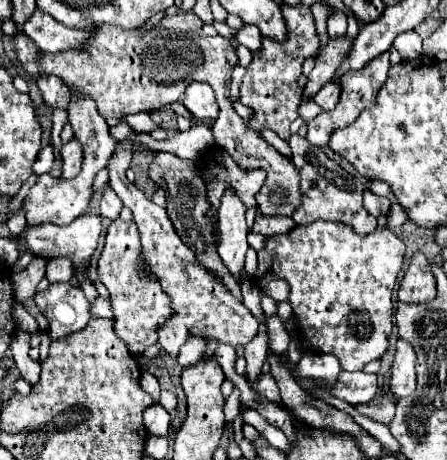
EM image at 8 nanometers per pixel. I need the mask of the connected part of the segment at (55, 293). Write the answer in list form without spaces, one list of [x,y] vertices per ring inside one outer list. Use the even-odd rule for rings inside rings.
[[[69,282],[51,284],[45,292],[35,294],[39,312],[49,320],[50,338],[61,340],[73,332],[79,332],[89,322],[89,300],[81,288],[73,288]]]

